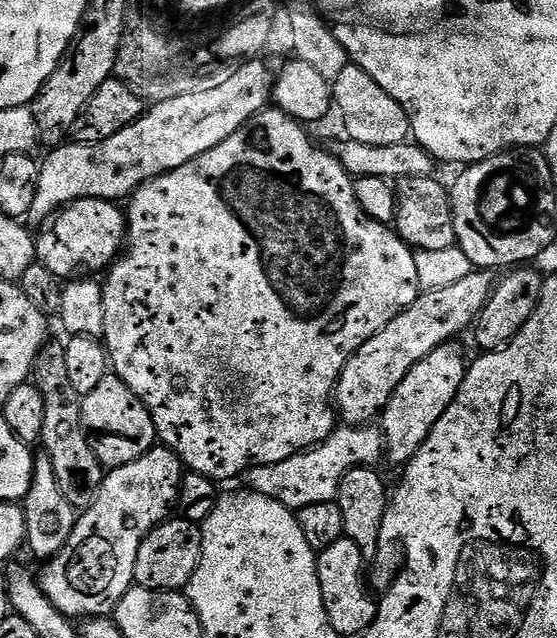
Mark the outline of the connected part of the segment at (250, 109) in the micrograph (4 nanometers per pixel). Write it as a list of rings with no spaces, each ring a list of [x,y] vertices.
[[[248,60],[237,66],[240,67],[229,73],[218,88],[206,88],[149,105],[141,118],[106,140],[72,140],[49,149],[40,162],[38,192],[34,195],[31,217],[51,219],[71,202],[87,198],[127,199],[140,186],[174,168],[182,168],[182,164],[210,152],[210,148],[218,148],[222,140],[230,140],[238,128],[269,105],[274,94],[274,70],[264,60]]]

